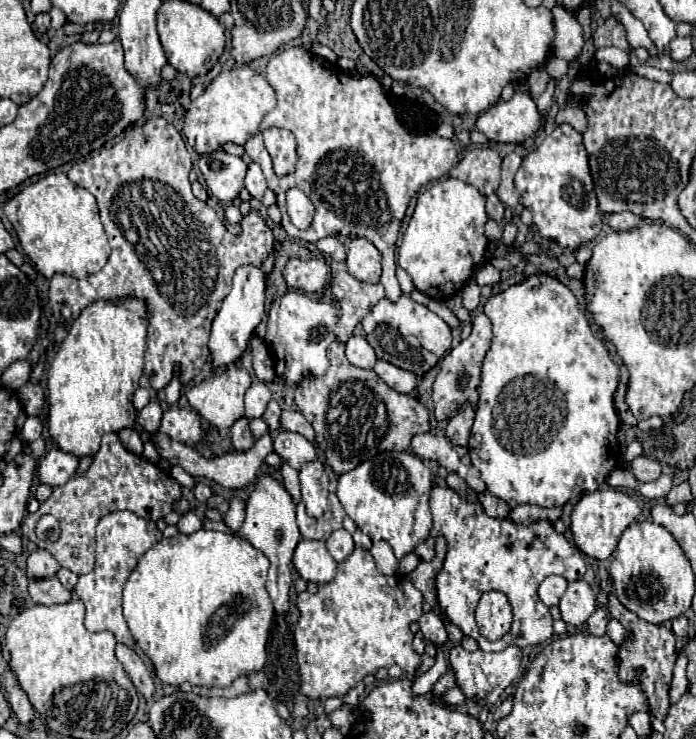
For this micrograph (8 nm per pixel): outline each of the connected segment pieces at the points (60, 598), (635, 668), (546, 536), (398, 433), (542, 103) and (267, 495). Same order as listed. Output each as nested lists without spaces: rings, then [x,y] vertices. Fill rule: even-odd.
[[[52,576],[52,578],[28,578],[28,592],[36,604],[44,604],[44,606],[64,604],[72,598],[72,592],[66,590],[56,576]]]
[[[610,594],[610,604],[608,604],[610,616],[616,618],[628,632],[630,632],[630,640],[620,648],[620,668],[618,668],[618,676],[624,684],[638,684],[640,690],[646,694],[648,704],[652,708],[652,714],[658,720],[666,718],[666,712],[670,708],[668,704],[668,690],[670,690],[670,680],[672,680],[672,668],[676,662],[676,648],[674,648],[674,634],[672,630],[668,630],[666,626],[656,626],[650,622],[640,620],[636,614],[628,612],[614,594]]]
[[[434,486],[430,492],[432,530],[428,538],[414,548],[418,560],[430,562],[434,558],[434,540],[444,536],[448,540],[448,556],[440,574],[436,576],[436,594],[442,612],[452,624],[456,624],[466,636],[474,638],[484,652],[498,652],[506,646],[534,646],[552,638],[550,610],[538,598],[538,586],[544,578],[558,574],[566,580],[580,580],[586,572],[582,552],[572,546],[562,534],[554,530],[550,520],[536,520],[532,524],[518,524],[510,518],[490,518],[480,502],[468,502],[452,488]],[[500,590],[508,596],[514,612],[510,632],[496,642],[488,642],[480,636],[474,610],[484,592]]]
[[[334,342],[328,350],[330,358],[330,368],[322,378],[306,378],[304,382],[298,384],[296,388],[296,406],[298,410],[306,416],[306,420],[314,426],[316,430],[316,442],[326,454],[326,462],[332,466],[336,474],[344,474],[352,468],[356,468],[360,462],[376,456],[378,452],[386,450],[408,450],[410,438],[418,432],[428,432],[430,422],[428,422],[428,408],[420,404],[416,398],[410,394],[400,394],[392,388],[388,388],[376,374],[374,370],[362,370],[352,366],[346,356],[344,356],[344,344]]]
[[[551,79],[547,85],[545,92],[536,99],[535,103],[538,106],[538,109],[542,110],[542,112],[549,112],[555,87],[556,82]]]
[[[264,474],[256,480],[254,492],[250,494],[246,502],[246,520],[244,526],[238,530],[242,538],[246,538],[254,548],[262,550],[264,556],[270,560],[266,590],[274,602],[274,608],[278,614],[288,610],[288,592],[292,586],[292,554],[302,540],[300,528],[296,522],[296,502],[292,500],[290,492],[284,488],[284,484],[274,478],[272,474]]]

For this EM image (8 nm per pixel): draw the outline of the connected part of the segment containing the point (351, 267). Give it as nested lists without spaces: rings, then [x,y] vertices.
[[[352,238],[350,246],[346,248],[346,264],[348,264],[348,274],[358,278],[360,282],[378,282],[380,280],[380,252],[372,242],[366,238]]]

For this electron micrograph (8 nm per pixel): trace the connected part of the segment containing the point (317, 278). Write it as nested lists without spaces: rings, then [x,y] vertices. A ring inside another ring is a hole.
[[[292,258],[284,272],[288,288],[298,288],[302,292],[320,292],[328,280],[328,268],[322,258],[312,260],[298,260]]]

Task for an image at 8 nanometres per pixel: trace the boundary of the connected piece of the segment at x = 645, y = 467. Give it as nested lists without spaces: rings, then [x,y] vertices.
[[[640,456],[640,458],[636,458],[634,462],[632,462],[632,474],[640,480],[640,482],[654,482],[654,480],[658,480],[660,478],[660,474],[662,474],[662,466],[660,466],[660,462],[656,462],[656,460],[652,460],[652,458],[644,458],[644,456]]]

